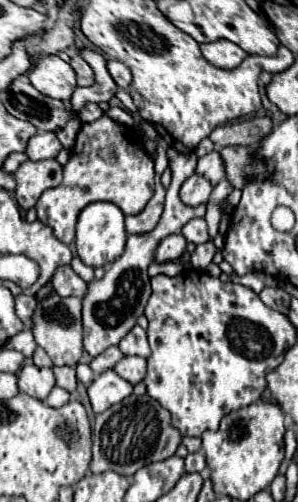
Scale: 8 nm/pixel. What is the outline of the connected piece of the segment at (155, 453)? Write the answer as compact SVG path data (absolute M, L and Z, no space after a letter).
M129 395L121 403L109 407L95 417L93 425L93 459L91 473L115 471L123 477L133 477L133 473L153 461L163 461L175 455L181 443L181 433L171 427L171 415L149 395Z

